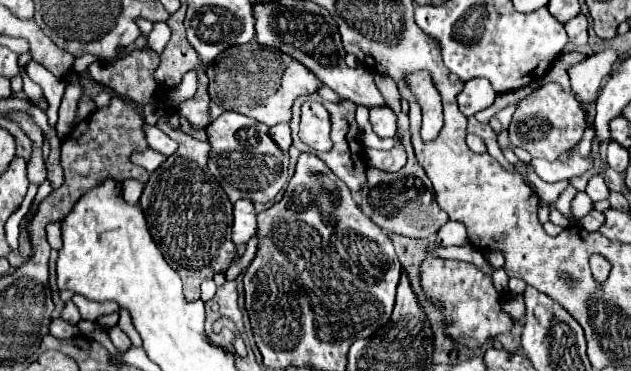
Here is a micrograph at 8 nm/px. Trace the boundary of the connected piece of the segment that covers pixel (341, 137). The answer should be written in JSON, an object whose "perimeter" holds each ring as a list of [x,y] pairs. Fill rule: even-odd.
{"perimeter":[[[314,93],[314,95],[308,95],[308,97],[298,97],[296,101],[294,101],[294,109],[292,109],[292,121],[290,121],[290,127],[292,127],[292,139],[294,139],[294,147],[298,149],[298,151],[304,151],[304,153],[314,153],[314,151],[310,151],[310,147],[306,147],[302,141],[300,141],[300,137],[298,137],[298,125],[300,125],[300,107],[302,107],[302,103],[304,101],[318,101],[318,103],[322,103],[324,107],[330,114],[331,118],[331,130],[330,131],[330,139],[332,139],[332,149],[330,151],[326,151],[326,153],[319,154],[318,157],[332,169],[332,173],[336,173],[336,177],[340,177],[348,187],[350,187],[350,191],[352,193],[356,193],[358,189],[360,189],[360,185],[366,181],[366,159],[364,159],[364,155],[358,155],[356,153],[356,147],[354,147],[354,131],[356,131],[356,105],[354,103],[350,103],[350,101],[342,101],[342,103],[332,103],[325,101],[318,95],[318,93]]]}

